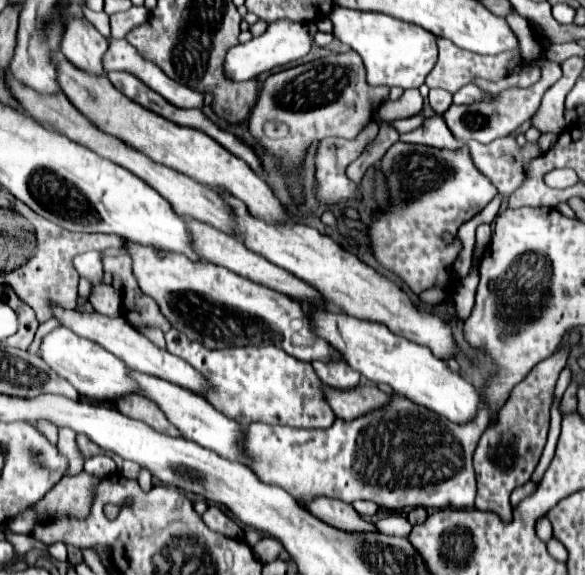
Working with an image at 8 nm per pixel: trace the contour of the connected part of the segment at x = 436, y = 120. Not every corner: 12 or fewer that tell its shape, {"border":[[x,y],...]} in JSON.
{"border":[[442,116],[400,136],[402,142],[456,150],[458,142]]}

